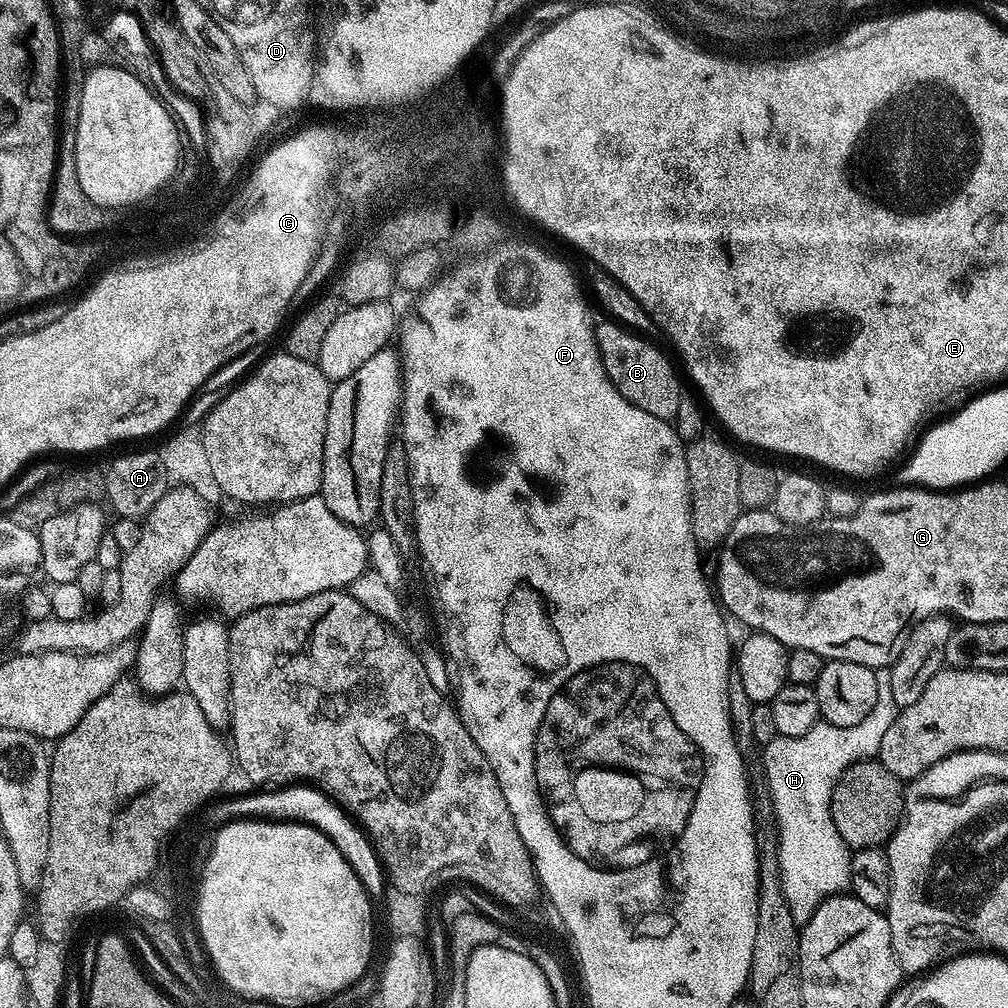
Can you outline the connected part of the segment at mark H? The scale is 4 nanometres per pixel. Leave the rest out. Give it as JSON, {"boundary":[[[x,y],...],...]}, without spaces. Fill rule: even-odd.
{"boundary":[[[875,669],[878,682],[878,702],[874,710],[858,722],[858,726],[839,728],[827,722],[817,722],[801,736],[776,736],[774,742],[763,745],[764,776],[772,795],[771,811],[780,830],[780,869],[782,890],[790,902],[794,922],[802,926],[828,896],[843,893],[850,882],[850,862],[853,849],[838,834],[830,814],[830,802],[838,778],[851,764],[879,757],[882,737],[896,721],[898,711],[890,690],[890,671]]]}

